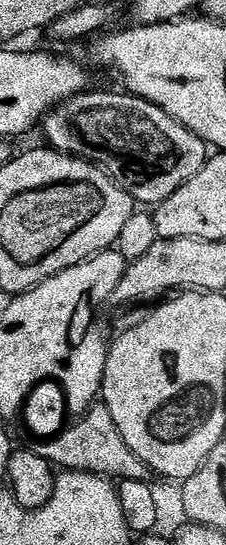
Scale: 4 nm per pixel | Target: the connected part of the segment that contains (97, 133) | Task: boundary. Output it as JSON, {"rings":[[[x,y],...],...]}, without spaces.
{"rings":[[[87,92],[78,94],[75,98],[69,98],[62,105],[54,107],[49,114],[46,115],[41,123],[40,130],[46,133],[49,149],[57,150],[59,154],[70,154],[74,158],[82,158],[86,162],[91,162],[93,166],[98,166],[106,173],[109,178],[113,178],[118,186],[130,194],[135,203],[142,204],[147,202],[150,208],[157,207],[158,203],[168,200],[168,196],[172,196],[172,192],[176,192],[176,188],[180,188],[184,184],[188,184],[188,180],[192,180],[192,176],[196,176],[196,172],[200,172],[200,168],[206,163],[208,157],[208,147],[201,138],[196,137],[191,130],[181,126],[176,119],[168,116],[168,112],[164,112],[160,107],[153,106],[152,103],[146,101],[145,98],[135,98],[129,92],[121,92],[122,94],[94,94],[95,92]]]}

